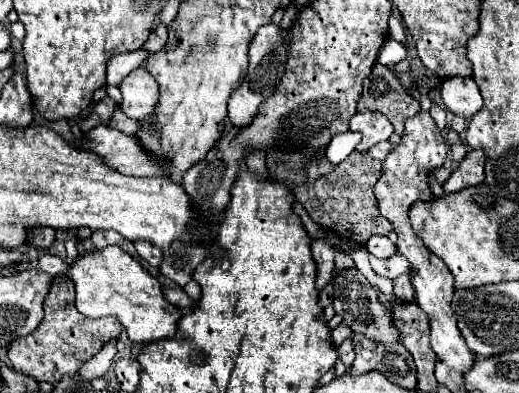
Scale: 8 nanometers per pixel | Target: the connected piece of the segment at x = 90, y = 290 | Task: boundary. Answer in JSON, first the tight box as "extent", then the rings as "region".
{"extent":[69,247,183,345],"region":[[[105,247],[103,251],[87,251],[71,265],[69,277],[73,279],[77,291],[77,311],[85,317],[117,317],[125,327],[129,339],[139,345],[175,337],[177,321],[183,315],[181,309],[163,299],[159,281],[123,249]]]}

